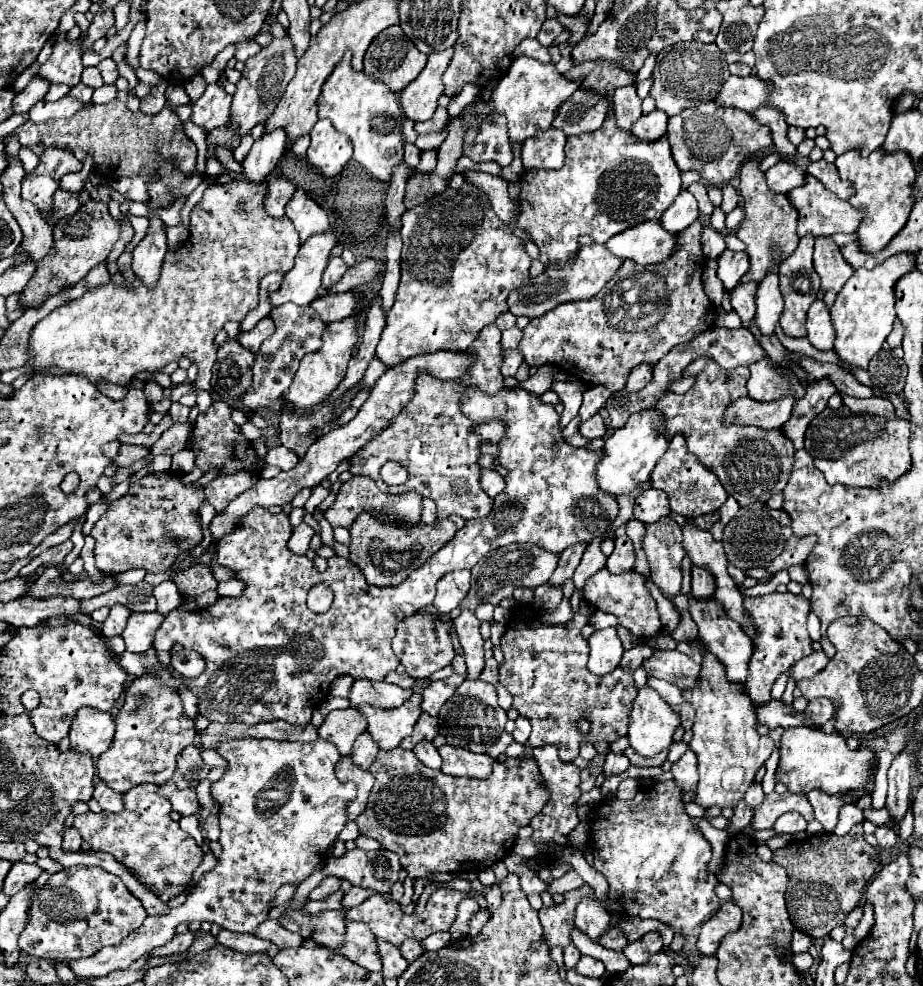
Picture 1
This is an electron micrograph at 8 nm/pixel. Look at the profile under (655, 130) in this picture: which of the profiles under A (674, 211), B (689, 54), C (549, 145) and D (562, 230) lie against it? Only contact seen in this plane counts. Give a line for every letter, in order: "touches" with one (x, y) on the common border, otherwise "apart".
A: apart
B: touches (663, 112)
C: apart
D: touches (643, 139)

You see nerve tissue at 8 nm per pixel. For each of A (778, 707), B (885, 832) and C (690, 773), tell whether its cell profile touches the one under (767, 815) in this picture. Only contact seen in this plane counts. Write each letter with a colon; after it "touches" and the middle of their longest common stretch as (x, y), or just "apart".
A: apart
B: apart
C: apart

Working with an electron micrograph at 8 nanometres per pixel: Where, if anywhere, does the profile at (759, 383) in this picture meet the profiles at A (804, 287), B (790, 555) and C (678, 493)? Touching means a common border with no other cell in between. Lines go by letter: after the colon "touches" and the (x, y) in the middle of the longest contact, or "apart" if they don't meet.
A: apart
B: apart
C: apart

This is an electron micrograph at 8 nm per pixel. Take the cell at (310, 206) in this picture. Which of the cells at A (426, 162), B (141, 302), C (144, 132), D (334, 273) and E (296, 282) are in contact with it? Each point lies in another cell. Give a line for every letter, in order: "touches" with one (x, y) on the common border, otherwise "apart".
A: apart
B: touches (294, 227)
C: apart
D: apart
E: touches (315, 233)

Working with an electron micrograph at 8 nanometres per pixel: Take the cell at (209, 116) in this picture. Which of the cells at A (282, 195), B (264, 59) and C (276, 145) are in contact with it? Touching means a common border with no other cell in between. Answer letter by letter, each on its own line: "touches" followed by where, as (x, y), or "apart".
A: apart
B: touches (228, 120)
C: apart

